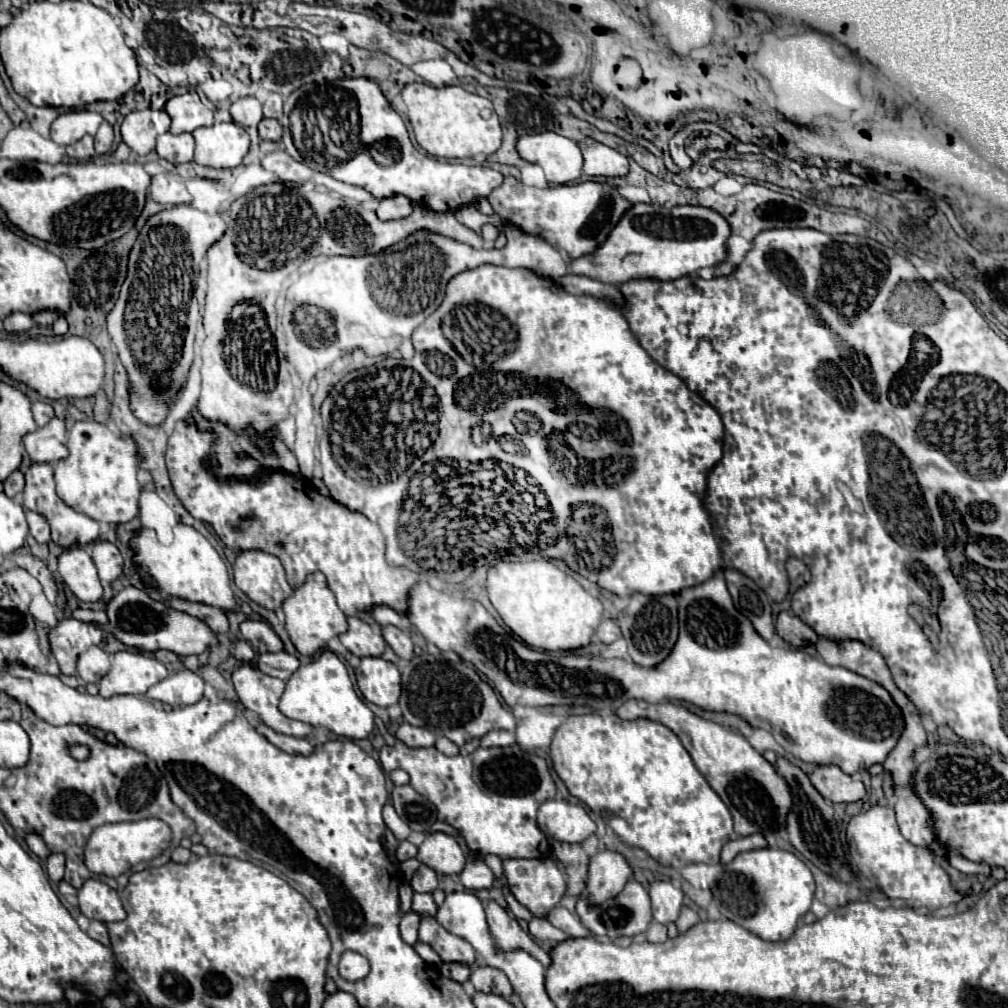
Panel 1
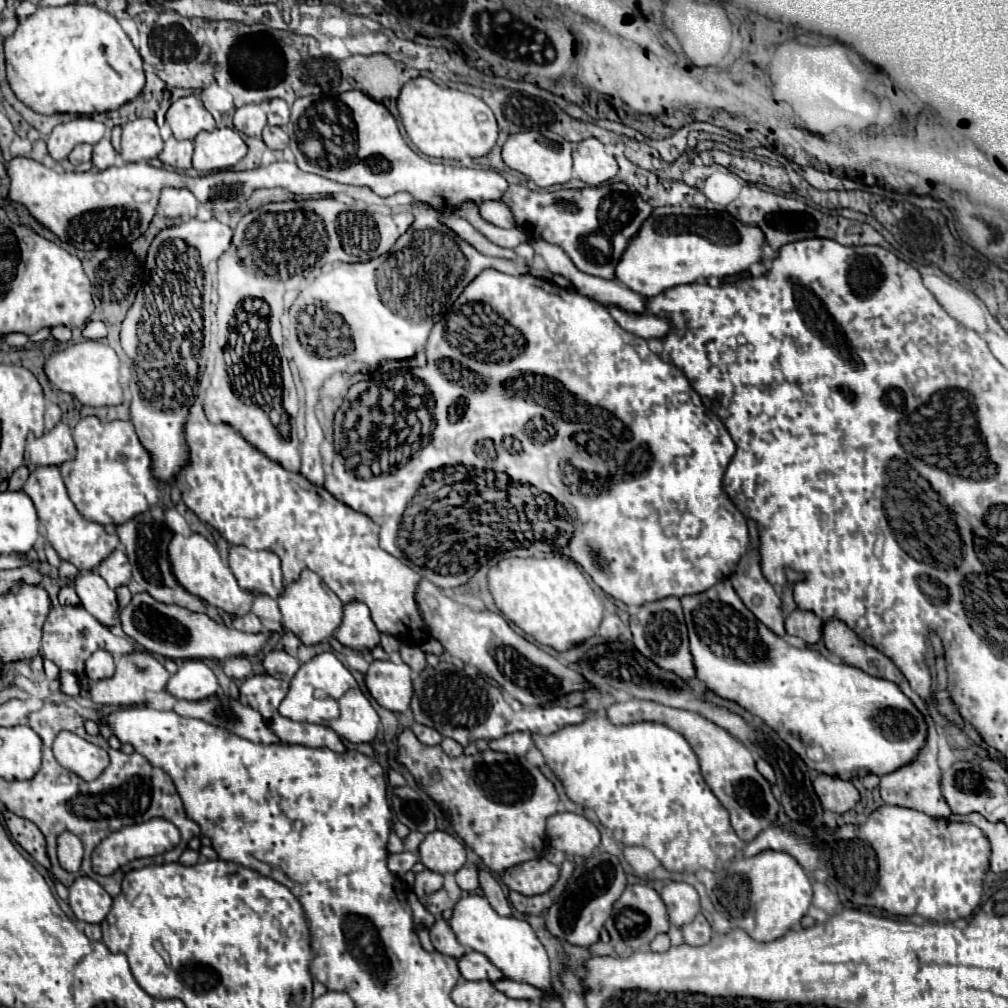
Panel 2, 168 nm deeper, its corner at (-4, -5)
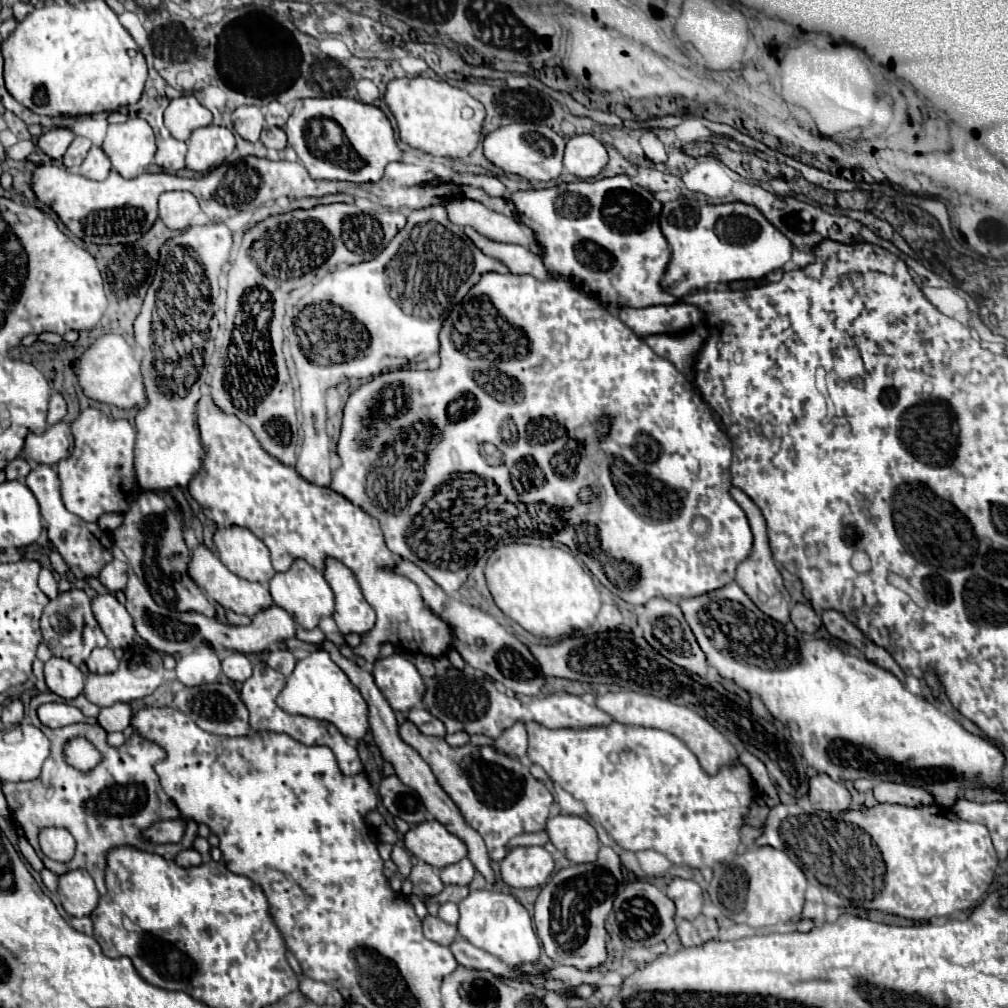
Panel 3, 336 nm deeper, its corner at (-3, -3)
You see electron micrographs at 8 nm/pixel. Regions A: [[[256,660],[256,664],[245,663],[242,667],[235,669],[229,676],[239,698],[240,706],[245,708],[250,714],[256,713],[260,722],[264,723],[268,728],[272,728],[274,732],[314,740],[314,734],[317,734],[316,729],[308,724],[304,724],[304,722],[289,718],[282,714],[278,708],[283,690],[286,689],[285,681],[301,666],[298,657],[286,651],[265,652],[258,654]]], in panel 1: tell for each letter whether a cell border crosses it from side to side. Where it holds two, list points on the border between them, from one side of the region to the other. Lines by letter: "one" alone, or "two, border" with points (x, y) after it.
A: two, border (256, 664), (257, 668), (263, 673), (278, 677), (284, 681)

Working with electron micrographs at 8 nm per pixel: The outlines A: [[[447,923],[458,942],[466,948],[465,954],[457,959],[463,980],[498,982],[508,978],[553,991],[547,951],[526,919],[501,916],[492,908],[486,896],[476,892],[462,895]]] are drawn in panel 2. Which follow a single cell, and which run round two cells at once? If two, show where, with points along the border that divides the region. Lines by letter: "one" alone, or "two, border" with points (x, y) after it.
A: two, border (466, 949), (481, 952), (506, 977)

